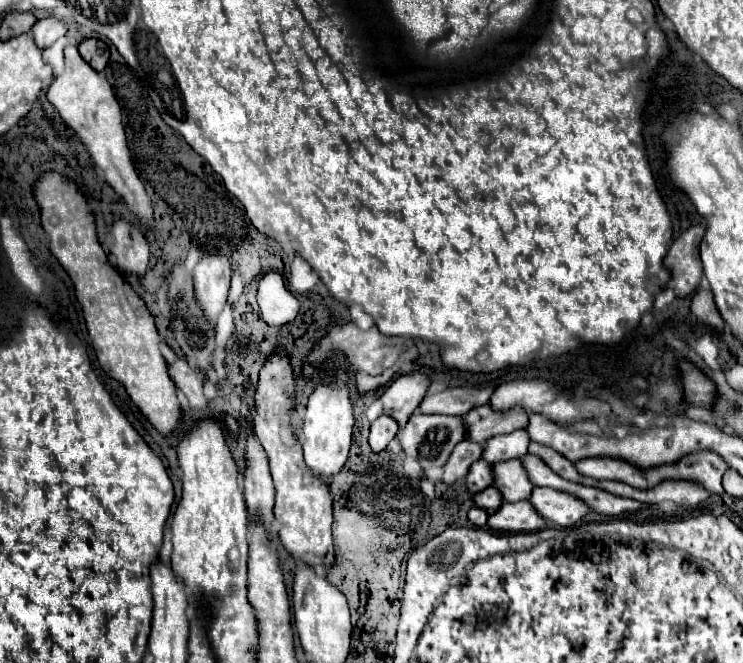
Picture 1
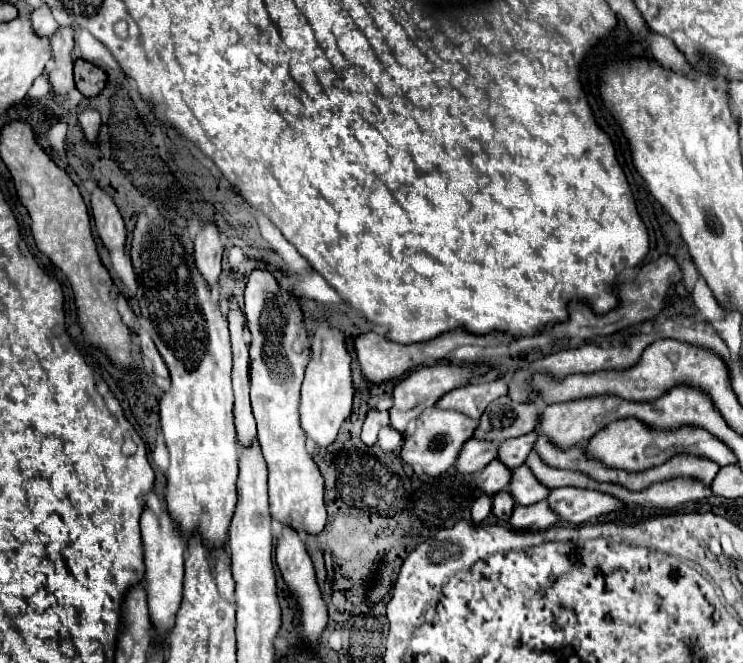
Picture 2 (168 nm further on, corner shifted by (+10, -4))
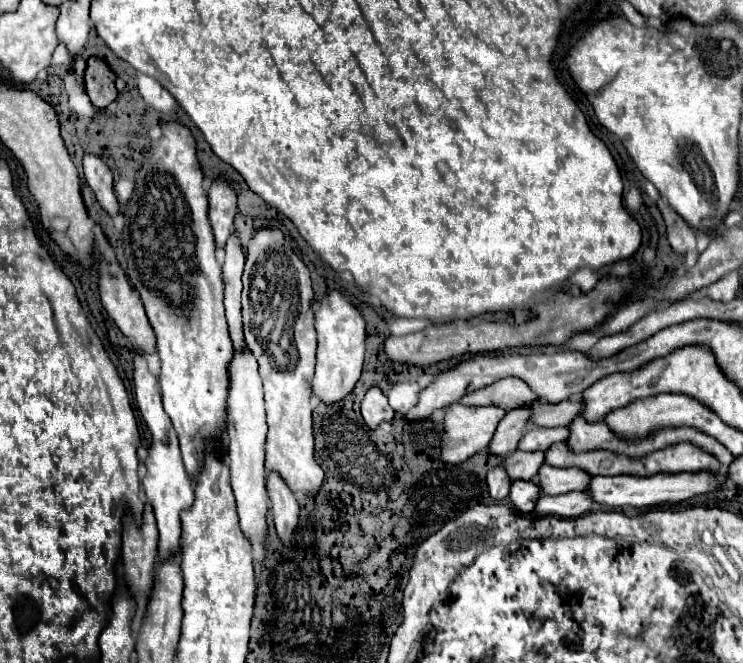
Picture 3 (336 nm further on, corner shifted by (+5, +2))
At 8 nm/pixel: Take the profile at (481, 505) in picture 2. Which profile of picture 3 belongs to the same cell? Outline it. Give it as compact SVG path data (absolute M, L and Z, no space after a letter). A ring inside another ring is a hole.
M497 466L497 468L493 468L493 470L487 474L487 486L489 486L489 496L491 496L493 500L503 500L503 498L507 498L507 494L509 494L511 482L509 482L509 478L505 476L505 470Z

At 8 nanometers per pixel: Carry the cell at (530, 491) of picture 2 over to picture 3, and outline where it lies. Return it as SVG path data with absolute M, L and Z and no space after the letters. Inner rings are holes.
M543 464L537 474L537 486L543 494L565 494L571 490L585 488L585 480L591 476L585 476L585 472L577 472L577 468L549 468Z

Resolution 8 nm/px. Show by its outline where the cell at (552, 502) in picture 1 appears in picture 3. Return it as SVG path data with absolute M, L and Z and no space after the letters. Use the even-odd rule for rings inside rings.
M721 472L721 480L713 484L713 476L651 476L649 480L641 480L639 476L593 476L589 480L587 492L595 504L605 504L611 508L623 508L623 506L633 506L633 508L643 508L643 506L653 506L661 502L681 502L697 494L705 494L713 488L717 488L721 482L725 482L725 472Z

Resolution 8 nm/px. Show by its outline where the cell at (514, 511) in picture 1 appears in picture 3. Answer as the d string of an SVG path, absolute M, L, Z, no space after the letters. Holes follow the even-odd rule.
M567 492L567 494L557 494L557 496L545 496L535 504L535 514L539 516L561 516L561 518L577 518L589 512L593 504L581 496L581 492Z

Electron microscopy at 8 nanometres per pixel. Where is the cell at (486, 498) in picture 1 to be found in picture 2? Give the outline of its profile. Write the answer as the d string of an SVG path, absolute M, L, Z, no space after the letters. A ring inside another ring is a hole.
M506 490L504 492L498 492L494 494L494 504L492 504L492 514L500 520L508 520L512 516L512 510L514 510L514 498L512 494L508 494Z

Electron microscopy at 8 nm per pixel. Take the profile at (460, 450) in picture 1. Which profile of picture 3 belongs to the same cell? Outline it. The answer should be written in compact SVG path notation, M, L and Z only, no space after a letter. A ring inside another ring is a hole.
M527 408L507 412L505 418L499 422L499 426L487 446L487 452L493 456L507 456L509 452L517 450L517 442L523 436L523 430L527 428L527 418L529 418Z

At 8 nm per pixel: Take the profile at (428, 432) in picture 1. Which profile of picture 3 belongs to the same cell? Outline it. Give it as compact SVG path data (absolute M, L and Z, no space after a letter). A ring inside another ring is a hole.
M459 402L445 408L445 420L443 420L443 432L441 432L441 448L439 448L439 460L445 464L461 464L467 458L471 458L477 452L483 452L499 424L499 420L505 416L503 408L487 406L487 408L467 408Z

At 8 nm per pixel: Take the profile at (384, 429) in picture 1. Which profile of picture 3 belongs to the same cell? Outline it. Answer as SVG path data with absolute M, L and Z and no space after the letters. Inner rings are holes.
M369 388L369 392L365 394L365 400L361 404L361 414L365 424L375 430L381 422L393 420L393 408L387 402L387 396L379 390L379 388Z

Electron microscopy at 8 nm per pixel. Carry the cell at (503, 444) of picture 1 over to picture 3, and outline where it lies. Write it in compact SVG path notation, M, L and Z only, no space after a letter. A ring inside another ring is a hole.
M535 426L523 434L519 442L519 450L525 450L525 452L545 450L553 442L563 442L565 436L567 436L567 428L537 428Z

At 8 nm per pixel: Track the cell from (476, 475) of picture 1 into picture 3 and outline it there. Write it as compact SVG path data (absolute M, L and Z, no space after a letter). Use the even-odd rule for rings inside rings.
M515 450L503 458L501 466L507 472L509 480L515 482L515 480L533 480L541 464L543 464L543 452Z

